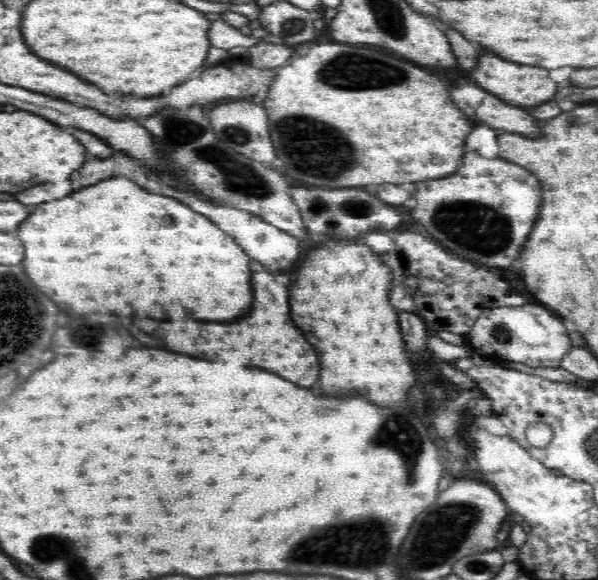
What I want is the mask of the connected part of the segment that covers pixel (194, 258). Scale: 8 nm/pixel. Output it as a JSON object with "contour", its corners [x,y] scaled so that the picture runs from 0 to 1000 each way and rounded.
{"contour":[[[209,307],[172,310],[105,345],[65,352],[30,393],[28,403],[42,421],[38,462],[45,476],[115,545],[242,541],[259,552],[303,552],[306,531],[306,541],[313,538],[323,552],[390,555],[423,524],[416,441],[388,409],[316,355],[253,334]]]}

